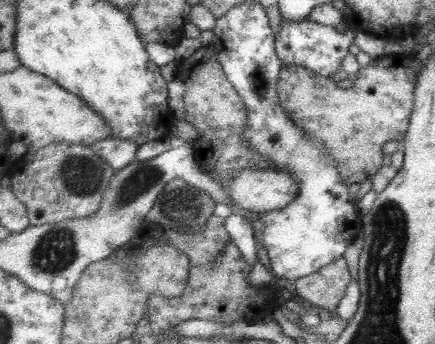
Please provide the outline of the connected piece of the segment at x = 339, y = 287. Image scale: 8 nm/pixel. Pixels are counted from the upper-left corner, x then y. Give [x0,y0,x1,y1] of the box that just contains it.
[295,258,351,311]

